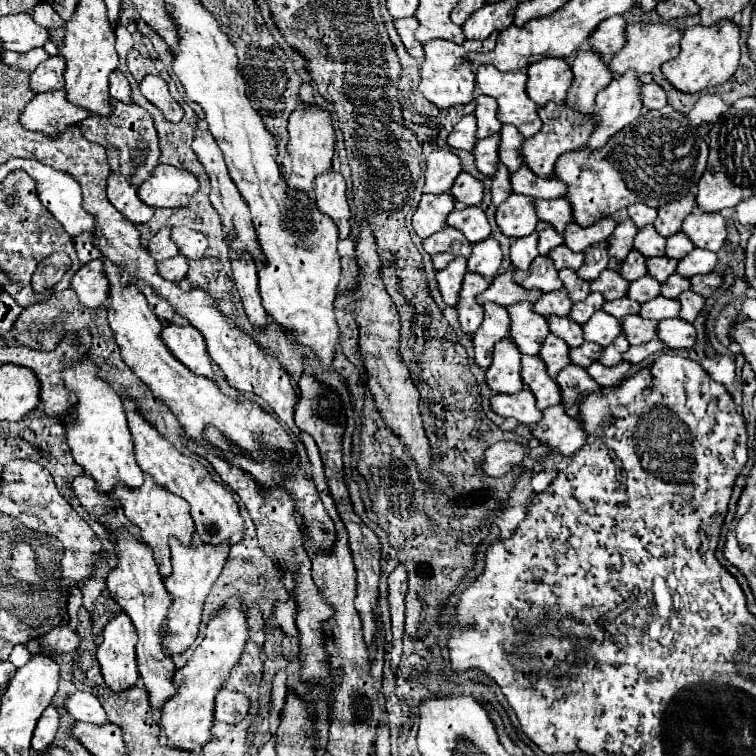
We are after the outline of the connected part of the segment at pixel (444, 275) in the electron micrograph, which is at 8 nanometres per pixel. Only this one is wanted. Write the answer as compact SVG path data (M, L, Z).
M465 257L453 259L443 271L437 273L437 283L439 283L441 295L447 305L457 305L459 289L463 285L465 273L467 273L467 259Z

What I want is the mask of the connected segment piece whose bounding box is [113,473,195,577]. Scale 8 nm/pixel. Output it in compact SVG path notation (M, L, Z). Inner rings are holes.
M145 473L145 481L139 489L123 489L123 485L119 485L119 489L115 489L113 495L115 495L115 499L119 499L125 515L131 519L131 523L139 525L141 539L147 545L151 545L153 557L159 565L159 573L163 577L171 575L171 551L169 551L169 541L167 541L169 535L175 535L181 539L181 543L189 545L193 531L195 531L187 501L183 501L175 493L167 493L167 489L163 489L161 485L155 485L155 479L147 477L147 473Z

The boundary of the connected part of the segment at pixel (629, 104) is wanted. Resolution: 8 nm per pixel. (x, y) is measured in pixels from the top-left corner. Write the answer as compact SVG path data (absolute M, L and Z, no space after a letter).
M623 73L615 77L603 91L597 93L595 121L597 127L587 141L589 149L603 147L611 135L621 131L625 125L635 121L643 109L641 103L641 81L637 73Z

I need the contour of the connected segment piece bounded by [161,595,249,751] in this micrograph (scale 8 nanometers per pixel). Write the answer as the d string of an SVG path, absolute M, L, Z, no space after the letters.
M233 595L225 605L215 611L209 619L205 639L193 651L189 663L175 673L177 693L171 697L161 711L161 729L169 739L169 745L175 749L193 751L197 745L211 741L211 727L215 717L215 693L229 679L231 669L239 663L249 641L249 625L243 611L241 595Z

